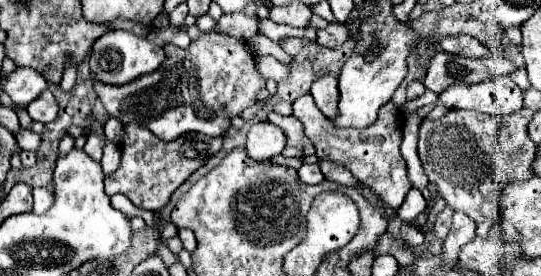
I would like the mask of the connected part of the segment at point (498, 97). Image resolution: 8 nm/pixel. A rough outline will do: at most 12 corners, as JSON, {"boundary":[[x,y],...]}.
{"boundary":[[509,76],[451,86],[436,105],[505,116],[523,108]]}

